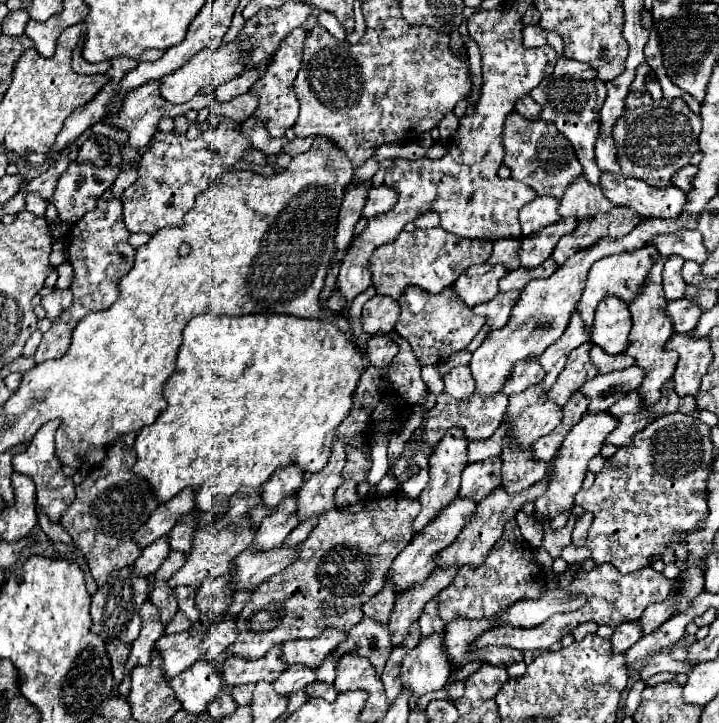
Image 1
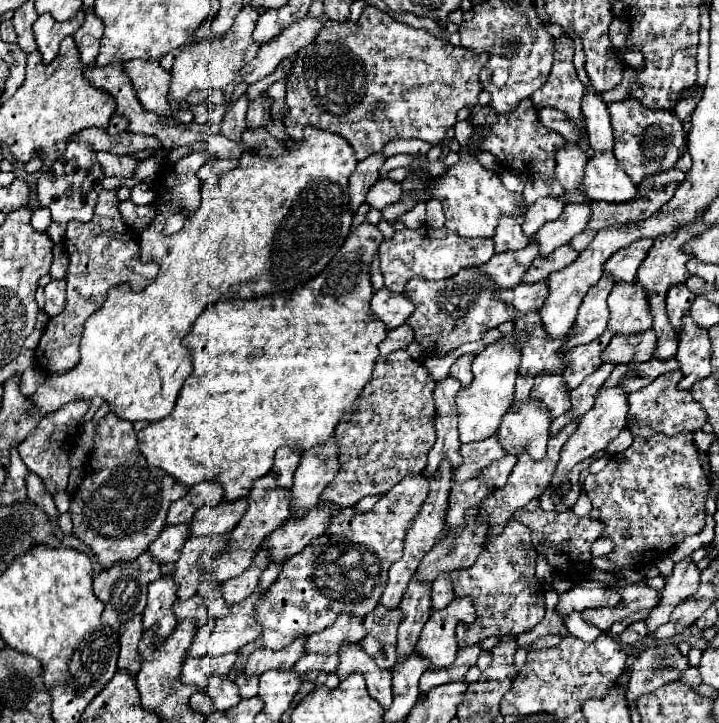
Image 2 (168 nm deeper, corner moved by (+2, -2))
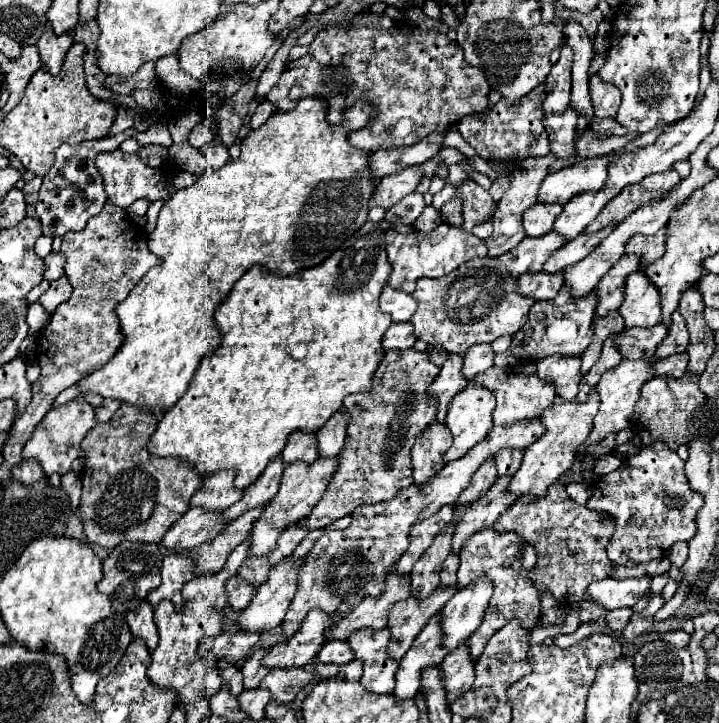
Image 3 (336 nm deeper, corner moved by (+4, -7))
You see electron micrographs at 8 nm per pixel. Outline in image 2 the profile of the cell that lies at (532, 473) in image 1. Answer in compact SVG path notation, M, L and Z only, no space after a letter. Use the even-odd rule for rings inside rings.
M534 398L514 402L498 428L498 438L506 446L506 452L530 454L532 458L544 458L546 442L550 438L552 414Z

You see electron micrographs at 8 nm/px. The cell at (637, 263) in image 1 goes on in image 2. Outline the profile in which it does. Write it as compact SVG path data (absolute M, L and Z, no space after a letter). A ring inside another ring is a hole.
M642 238L642 240L634 242L634 244L628 244L626 248L618 250L604 264L604 272L612 274L616 282L636 282L638 266L646 258L650 248L652 248L652 240L650 238Z

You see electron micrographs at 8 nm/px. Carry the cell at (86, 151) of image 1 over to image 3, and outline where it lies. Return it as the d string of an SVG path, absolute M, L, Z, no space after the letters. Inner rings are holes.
M120 149L112 151L112 153L100 153L96 157L96 169L100 171L102 175L102 181L104 181L104 189L108 193L108 199L112 203L116 203L118 207L126 209L130 207L136 199L140 197L148 197L150 201L156 201L156 199L168 199L168 191L166 191L166 181L170 177L170 169L154 169L154 167L148 167L146 163L140 161L138 155L132 155L132 153L124 153Z

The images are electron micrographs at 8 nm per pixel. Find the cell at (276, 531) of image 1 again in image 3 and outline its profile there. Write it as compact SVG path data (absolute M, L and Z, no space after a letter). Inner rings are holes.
M338 411L316 433L316 439L318 439L318 457L336 457L342 451L344 437L346 437L346 417Z

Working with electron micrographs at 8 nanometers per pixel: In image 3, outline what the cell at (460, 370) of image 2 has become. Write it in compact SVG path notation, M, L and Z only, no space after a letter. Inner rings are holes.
M488 343L470 347L464 353L464 363L462 363L462 375L470 381L474 375L480 375L488 371L494 365L494 351Z

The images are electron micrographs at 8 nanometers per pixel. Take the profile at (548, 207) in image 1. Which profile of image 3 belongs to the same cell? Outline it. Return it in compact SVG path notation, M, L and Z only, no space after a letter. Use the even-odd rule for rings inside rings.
M536 203L524 213L524 231L528 237L540 237L552 231L554 219L560 215L562 205Z

